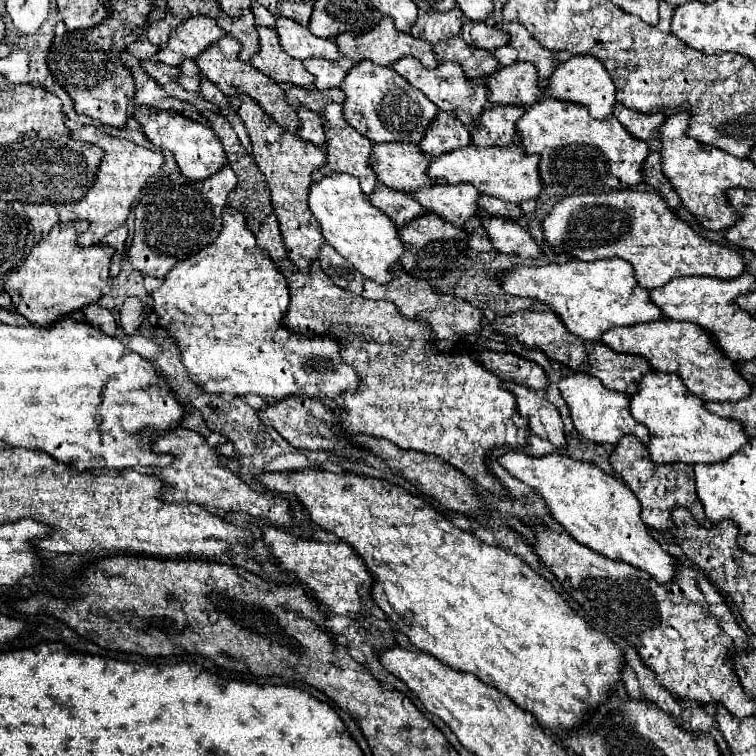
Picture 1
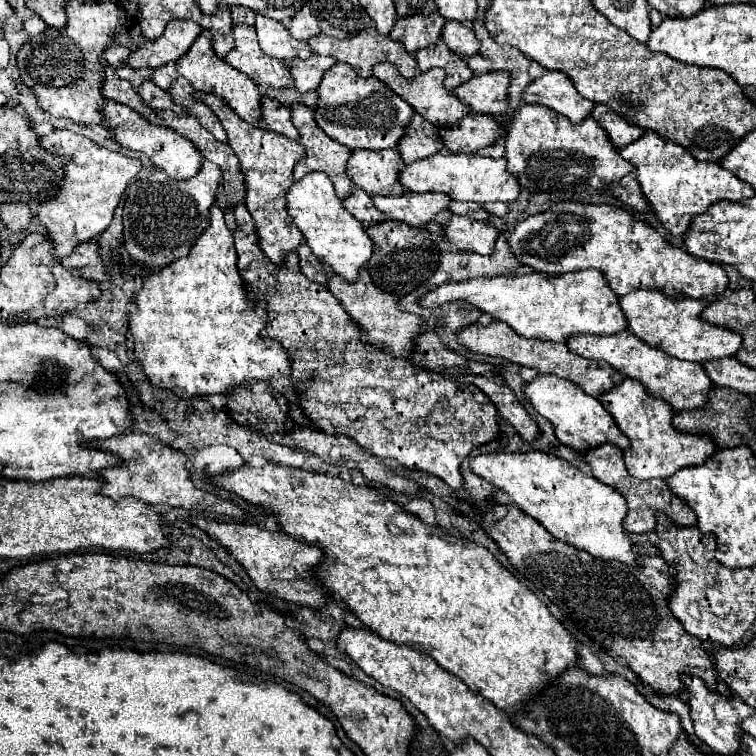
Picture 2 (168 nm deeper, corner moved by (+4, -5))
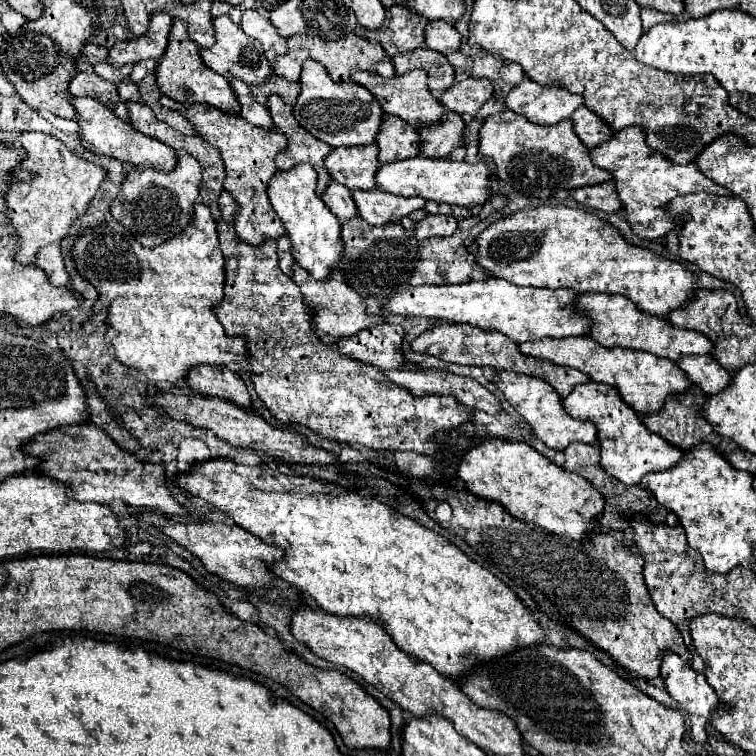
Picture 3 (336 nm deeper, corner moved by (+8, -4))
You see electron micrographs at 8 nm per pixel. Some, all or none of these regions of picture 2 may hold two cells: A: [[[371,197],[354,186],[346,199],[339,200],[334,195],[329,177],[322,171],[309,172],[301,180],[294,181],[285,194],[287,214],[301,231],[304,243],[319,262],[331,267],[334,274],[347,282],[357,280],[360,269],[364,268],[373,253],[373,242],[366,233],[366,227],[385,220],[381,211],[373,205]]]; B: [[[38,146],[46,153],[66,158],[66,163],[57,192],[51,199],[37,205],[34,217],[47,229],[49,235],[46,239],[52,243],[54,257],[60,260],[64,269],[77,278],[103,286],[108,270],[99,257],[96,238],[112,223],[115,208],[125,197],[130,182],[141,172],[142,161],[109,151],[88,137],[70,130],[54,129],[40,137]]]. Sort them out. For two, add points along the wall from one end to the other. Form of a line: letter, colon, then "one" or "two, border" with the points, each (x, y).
A: two, border (342, 200), (341, 205), (365, 228)
B: two, border (95, 240), (91, 239), (80, 242), (68, 254), (59, 259)

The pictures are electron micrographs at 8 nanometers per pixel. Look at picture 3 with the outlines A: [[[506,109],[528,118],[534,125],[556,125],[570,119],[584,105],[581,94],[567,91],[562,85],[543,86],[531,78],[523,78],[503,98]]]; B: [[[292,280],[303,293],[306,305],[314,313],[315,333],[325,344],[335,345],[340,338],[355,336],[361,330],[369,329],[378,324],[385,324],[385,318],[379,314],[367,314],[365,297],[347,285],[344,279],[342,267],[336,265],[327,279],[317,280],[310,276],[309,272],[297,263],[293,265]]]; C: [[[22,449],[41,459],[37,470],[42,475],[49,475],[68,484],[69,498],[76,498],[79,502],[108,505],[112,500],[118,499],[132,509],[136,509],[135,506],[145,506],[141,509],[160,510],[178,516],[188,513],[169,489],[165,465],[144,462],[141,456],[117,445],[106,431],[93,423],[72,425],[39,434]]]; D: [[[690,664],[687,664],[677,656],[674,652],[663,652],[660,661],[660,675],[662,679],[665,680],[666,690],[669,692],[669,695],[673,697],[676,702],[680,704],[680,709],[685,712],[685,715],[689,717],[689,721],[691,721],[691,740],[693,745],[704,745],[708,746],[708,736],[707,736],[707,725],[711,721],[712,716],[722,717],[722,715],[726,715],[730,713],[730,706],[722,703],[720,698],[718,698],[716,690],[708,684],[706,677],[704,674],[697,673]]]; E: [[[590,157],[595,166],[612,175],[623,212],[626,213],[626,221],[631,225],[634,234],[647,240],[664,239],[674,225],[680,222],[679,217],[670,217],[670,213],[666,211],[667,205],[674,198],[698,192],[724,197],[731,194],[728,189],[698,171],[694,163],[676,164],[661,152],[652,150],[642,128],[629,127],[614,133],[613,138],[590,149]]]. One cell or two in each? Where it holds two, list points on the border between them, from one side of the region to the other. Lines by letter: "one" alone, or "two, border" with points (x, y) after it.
A: one
B: one
C: one
D: one
E: one

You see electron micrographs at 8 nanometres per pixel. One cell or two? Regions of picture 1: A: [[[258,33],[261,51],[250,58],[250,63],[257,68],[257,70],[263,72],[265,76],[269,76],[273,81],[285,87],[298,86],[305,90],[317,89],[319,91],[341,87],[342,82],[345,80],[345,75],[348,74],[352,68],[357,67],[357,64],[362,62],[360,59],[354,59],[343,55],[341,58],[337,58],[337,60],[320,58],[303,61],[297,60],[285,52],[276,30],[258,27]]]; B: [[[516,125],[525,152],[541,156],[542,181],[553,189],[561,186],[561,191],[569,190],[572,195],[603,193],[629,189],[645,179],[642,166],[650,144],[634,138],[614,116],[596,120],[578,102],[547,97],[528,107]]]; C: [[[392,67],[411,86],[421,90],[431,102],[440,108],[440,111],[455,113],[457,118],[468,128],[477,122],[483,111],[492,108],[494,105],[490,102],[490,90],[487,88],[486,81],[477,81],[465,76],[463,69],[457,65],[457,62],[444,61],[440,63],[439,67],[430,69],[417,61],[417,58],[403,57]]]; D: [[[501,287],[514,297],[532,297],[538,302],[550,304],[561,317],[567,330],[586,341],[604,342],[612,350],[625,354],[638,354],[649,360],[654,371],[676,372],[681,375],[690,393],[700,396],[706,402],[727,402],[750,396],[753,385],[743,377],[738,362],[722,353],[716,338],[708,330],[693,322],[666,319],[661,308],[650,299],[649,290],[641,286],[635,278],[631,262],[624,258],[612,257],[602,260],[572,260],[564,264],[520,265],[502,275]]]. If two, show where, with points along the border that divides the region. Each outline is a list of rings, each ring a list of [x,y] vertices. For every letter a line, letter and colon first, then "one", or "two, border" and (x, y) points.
A: two, border (302, 61), (304, 67), (314, 78), (314, 88)
B: one
C: one
D: two, border (666, 319), (612, 327), (600, 340)

